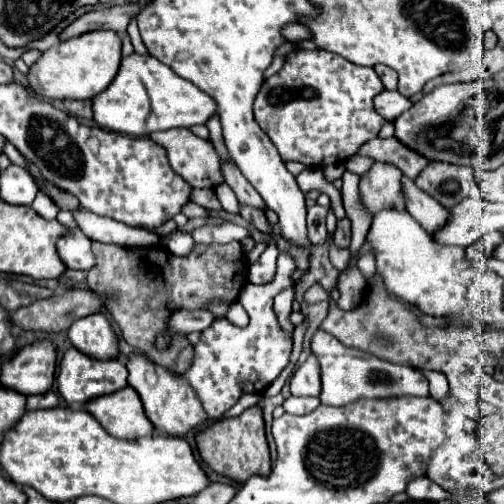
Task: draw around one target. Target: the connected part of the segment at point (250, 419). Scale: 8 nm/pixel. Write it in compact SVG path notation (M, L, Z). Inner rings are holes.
M257 406L247 408L241 416L213 422L205 432L197 434L197 450L203 462L207 462L211 470L215 470L217 474L237 484L245 484L247 478L251 476L267 476L267 472L271 472L269 446L265 438L265 422L263 422L261 408Z

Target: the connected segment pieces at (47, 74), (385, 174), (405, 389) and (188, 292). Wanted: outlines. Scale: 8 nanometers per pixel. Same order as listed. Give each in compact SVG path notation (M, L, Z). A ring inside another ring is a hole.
M93 30L85 36L71 38L61 42L47 52L43 52L41 60L31 66L27 78L29 88L35 92L35 80L39 84L39 94L49 100L87 100L103 92L113 78L117 76L121 64L121 38L113 30Z
M373 162L373 166L363 174L359 190L363 204L371 214L379 212L379 208L405 208L399 178L399 168L387 162Z
M321 328L311 338L311 354L321 368L321 404L343 406L359 398L391 398L391 396L429 396L427 378L415 368L403 368L381 360L369 352L343 346L335 336Z
M93 242L93 254L97 266L87 272L87 286L103 296L105 308L121 328L123 340L139 348L151 362L165 366L175 374L181 374L191 362L191 344L183 334L177 334L167 350L155 350L155 336L165 332L169 316L179 308L201 310L205 302L211 302L213 298L235 302L247 278L245 256L239 242L225 246L197 244L187 258L179 258L163 248L125 248Z

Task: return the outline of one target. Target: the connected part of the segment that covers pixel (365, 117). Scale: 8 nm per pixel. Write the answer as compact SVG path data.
M301 50L289 54L279 74L265 80L253 104L254 119L261 130L271 138L283 162L303 162L305 166L329 166L345 162L355 156L359 146L371 138L377 138L385 118L373 108L373 98L383 92L383 82L373 68L357 66L343 56L325 50Z

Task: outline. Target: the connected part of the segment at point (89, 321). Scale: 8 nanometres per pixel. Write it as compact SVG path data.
M89 314L81 320L75 320L69 328L69 340L77 350L91 358L99 360L109 360L117 358L119 346L117 338L103 314Z

